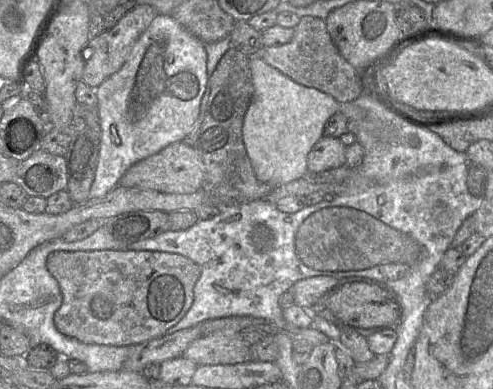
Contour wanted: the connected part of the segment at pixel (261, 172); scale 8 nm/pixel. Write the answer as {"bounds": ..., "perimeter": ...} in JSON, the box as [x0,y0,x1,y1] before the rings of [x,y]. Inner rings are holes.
{"bounds":[243,57,339,186],"perimeter":[[[258,57],[249,58],[254,92],[243,120],[243,142],[257,179],[272,186],[284,185],[303,178],[308,171],[307,156],[313,146],[324,136],[323,132],[328,119],[339,111],[339,102],[318,89],[294,82]]]}

